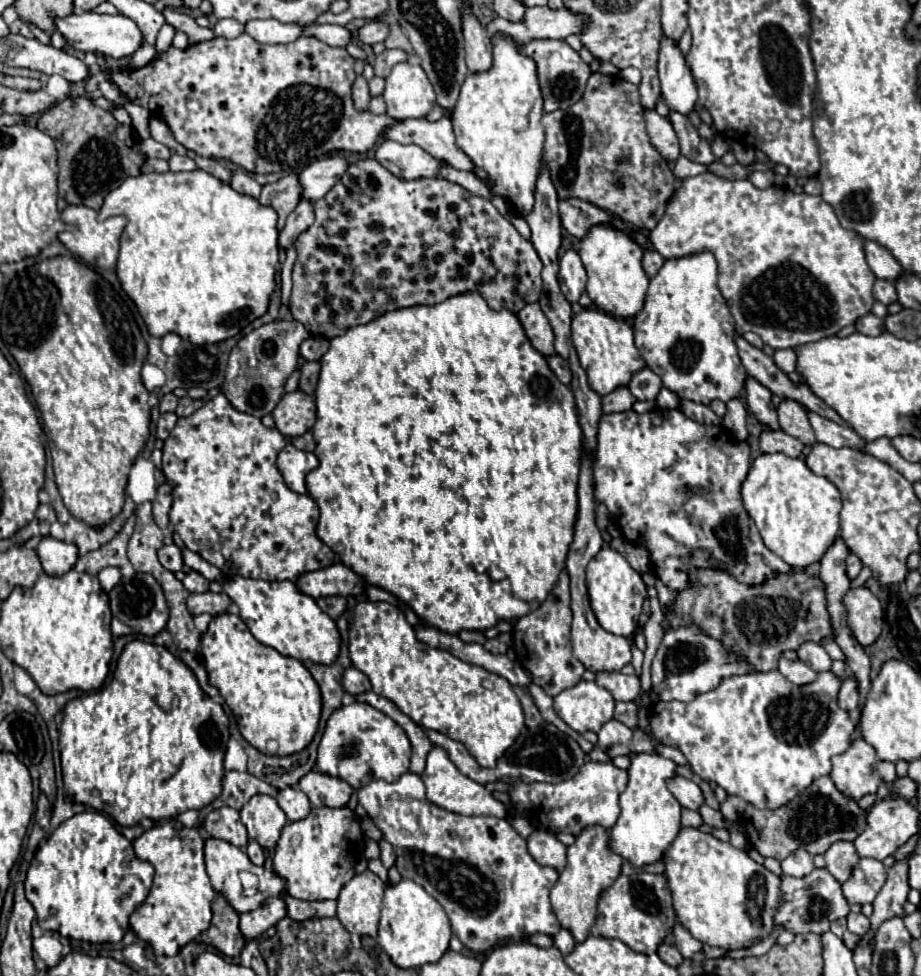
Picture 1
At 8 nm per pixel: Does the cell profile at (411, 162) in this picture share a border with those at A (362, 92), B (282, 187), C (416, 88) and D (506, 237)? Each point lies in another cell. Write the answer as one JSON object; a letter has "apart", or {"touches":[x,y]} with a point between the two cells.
{"A":"apart","B":"apart","C":"apart","D":{"touches":[400,177]}}

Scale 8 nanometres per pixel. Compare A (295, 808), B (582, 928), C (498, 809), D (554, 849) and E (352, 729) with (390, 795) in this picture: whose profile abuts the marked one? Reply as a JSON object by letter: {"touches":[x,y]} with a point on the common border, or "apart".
{"A":"apart","B":{"touches":[550,901]},"C":{"touches":[455,811]},"D":{"touches":[536,861]},"E":{"touches":[382,779]}}

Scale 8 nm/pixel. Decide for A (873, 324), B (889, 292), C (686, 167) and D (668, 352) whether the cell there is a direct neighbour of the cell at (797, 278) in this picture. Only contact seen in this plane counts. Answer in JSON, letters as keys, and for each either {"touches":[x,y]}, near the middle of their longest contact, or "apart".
{"A":{"touches":[862,316]},"B":{"touches":[872,288]},"C":{"touches":[695,175]},"D":{"touches":[717,280]}}

